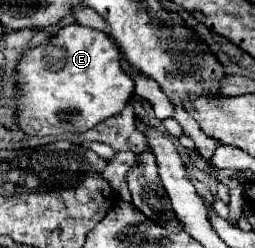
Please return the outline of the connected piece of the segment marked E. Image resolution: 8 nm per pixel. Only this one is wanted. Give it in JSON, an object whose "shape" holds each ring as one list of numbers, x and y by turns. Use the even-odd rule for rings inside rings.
{"shape":[[78,23,62,27,48,43,38,45,22,55,18,63,18,123,28,135,62,135,84,133,96,123,118,115,134,95,134,79,122,67,122,53,116,43,102,31,82,27],[54,63,60,63,56,69]]}

